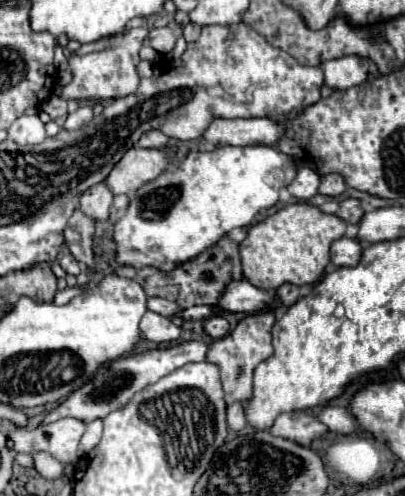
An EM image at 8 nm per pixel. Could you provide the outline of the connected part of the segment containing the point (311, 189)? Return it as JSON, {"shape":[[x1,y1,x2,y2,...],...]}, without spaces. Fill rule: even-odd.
{"shape":[[301,168,291,186,287,186,291,196,295,196,297,200,309,200,311,196,317,194,317,188,319,188,319,174,313,172,311,168]]}

